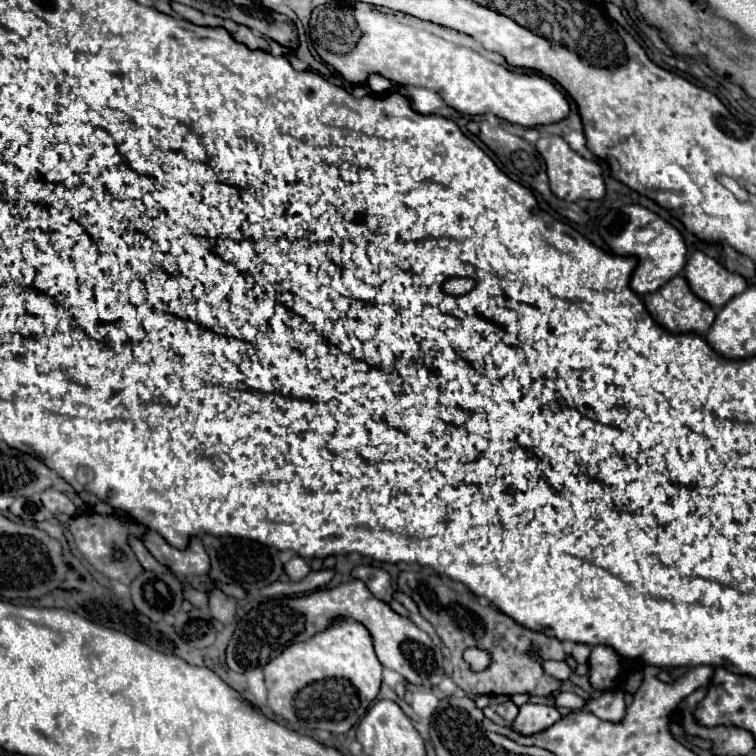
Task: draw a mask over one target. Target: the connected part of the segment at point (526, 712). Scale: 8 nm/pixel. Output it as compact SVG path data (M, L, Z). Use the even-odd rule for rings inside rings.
M525 704L521 706L519 716L513 722L513 728L521 734L537 734L549 726L553 726L561 718L555 706L545 704Z

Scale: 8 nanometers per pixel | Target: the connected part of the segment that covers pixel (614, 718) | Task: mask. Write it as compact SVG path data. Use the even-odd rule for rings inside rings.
M609 690L603 692L595 700L587 700L587 710L599 716L601 720L607 722L621 722L625 718L625 708L623 708L623 692L621 690Z

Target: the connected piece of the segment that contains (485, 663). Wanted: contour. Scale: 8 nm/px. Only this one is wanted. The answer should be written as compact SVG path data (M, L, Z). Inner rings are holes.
M471 646L463 652L463 660L469 664L469 668L473 672L483 672L491 666L491 654L485 648L479 646Z

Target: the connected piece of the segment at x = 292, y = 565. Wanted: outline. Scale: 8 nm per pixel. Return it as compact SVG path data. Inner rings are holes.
M293 556L293 558L285 564L285 572L287 572L287 576L289 576L293 582L299 582L299 580L303 580L303 578L311 572L311 568L307 566L307 562L305 562L301 556Z

